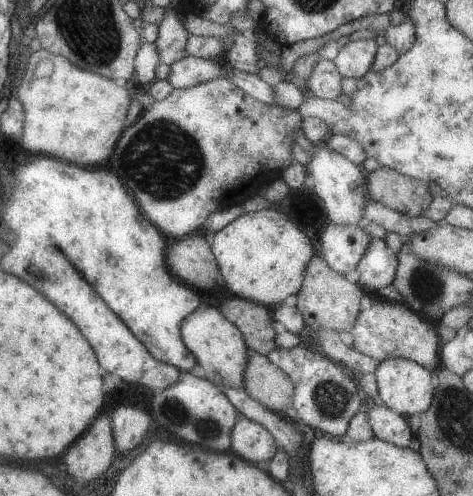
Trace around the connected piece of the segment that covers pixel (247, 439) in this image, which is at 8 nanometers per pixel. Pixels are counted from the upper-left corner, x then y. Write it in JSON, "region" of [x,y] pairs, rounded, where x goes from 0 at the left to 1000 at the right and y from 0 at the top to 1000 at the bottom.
{"region":[[[507,843],[488,875],[488,911],[545,940],[562,940],[584,917],[586,895],[575,875],[537,847]]]}

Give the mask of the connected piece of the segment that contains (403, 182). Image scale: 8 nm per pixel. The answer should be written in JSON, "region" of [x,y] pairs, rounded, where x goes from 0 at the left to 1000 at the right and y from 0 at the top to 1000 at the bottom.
{"region":[[[812,337],[774,355],[784,401],[818,419],[867,438],[888,438],[909,419],[915,395],[907,371]]]}

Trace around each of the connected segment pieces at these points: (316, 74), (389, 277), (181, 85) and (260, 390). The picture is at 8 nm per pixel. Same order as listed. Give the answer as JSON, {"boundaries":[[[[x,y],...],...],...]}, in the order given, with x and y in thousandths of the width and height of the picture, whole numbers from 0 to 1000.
{"boundaries":[[[[679,115],[668,125],[655,157],[647,161],[649,185],[670,198],[691,200],[698,208],[710,208],[710,200],[723,190],[723,159],[706,125]]],[[[789,480],[786,488],[778,492],[778,504],[772,508],[770,516],[765,516],[761,530],[751,542],[761,556],[761,560],[757,560],[757,573],[782,587],[799,587],[808,581],[816,581],[816,577],[831,573],[839,538],[839,516],[829,508],[814,484]]],[[[395,111],[362,131],[359,153],[353,161],[368,179],[389,179],[457,157],[478,159],[476,127],[474,117],[438,121]]],[[[535,704],[524,710],[524,738],[516,750],[516,786],[558,821],[600,837],[622,802],[622,766]]]]}

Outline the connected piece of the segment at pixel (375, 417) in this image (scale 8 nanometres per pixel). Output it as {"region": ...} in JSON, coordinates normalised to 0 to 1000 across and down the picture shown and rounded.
{"region":[[[791,819],[776,835],[793,881],[844,903],[865,903],[873,869],[858,841],[814,819]]]}

